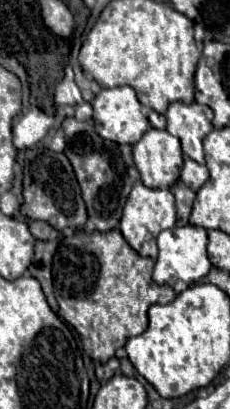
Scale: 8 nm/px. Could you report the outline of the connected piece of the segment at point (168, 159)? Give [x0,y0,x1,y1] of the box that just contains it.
[133,127,183,189]

